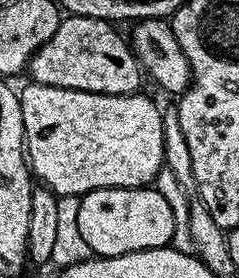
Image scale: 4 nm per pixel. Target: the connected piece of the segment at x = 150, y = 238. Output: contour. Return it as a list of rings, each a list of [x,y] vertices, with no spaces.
[[[154,186],[145,188],[97,188],[87,192],[80,199],[80,214],[76,223],[80,225],[80,235],[88,242],[91,250],[98,248],[98,212],[106,212],[106,228],[110,232],[126,232],[125,247],[132,252],[142,248],[164,248],[173,238],[172,209],[164,195]]]

